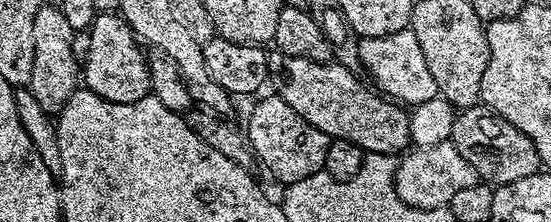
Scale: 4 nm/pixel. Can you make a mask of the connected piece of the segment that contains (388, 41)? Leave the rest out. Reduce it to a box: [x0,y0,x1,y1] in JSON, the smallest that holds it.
[358,29,439,105]

